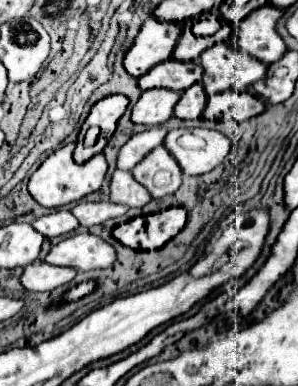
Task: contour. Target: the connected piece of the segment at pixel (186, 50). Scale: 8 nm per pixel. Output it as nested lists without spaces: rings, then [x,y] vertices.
[[[184,23],[184,29],[182,29],[182,35],[180,35],[180,41],[172,53],[174,59],[178,61],[192,61],[192,59],[198,59],[200,53],[208,47],[212,47],[216,43],[216,35],[212,37],[196,37],[192,33],[192,23]]]

